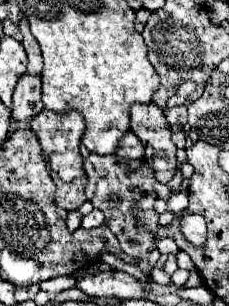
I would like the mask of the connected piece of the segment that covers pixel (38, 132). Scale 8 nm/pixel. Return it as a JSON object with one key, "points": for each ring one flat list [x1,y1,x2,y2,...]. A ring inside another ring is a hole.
{"points":[[42,109,36,117,30,119,30,129,40,141,42,157,48,163,50,177,56,185,56,199,54,199,56,205,66,209,66,211,78,209,86,201,84,189,86,189,86,183,88,183,88,177,84,173,84,167,82,167,82,155,80,155,80,141,82,141,82,135,84,135,82,115,80,113,60,115,60,113]]}

